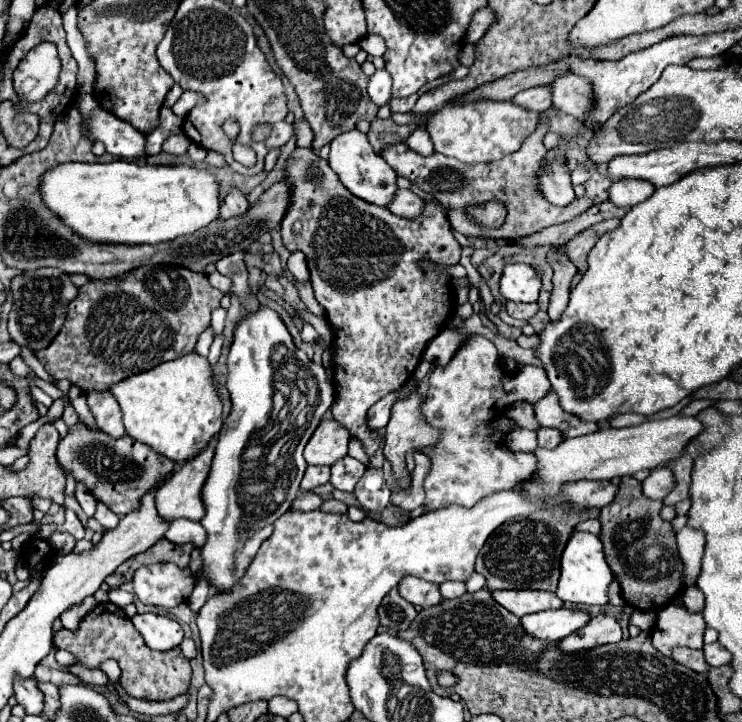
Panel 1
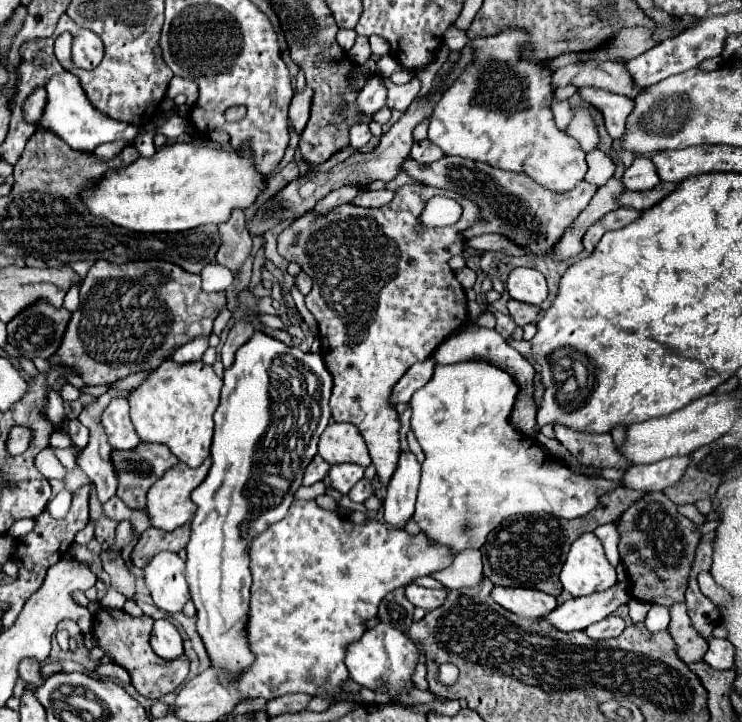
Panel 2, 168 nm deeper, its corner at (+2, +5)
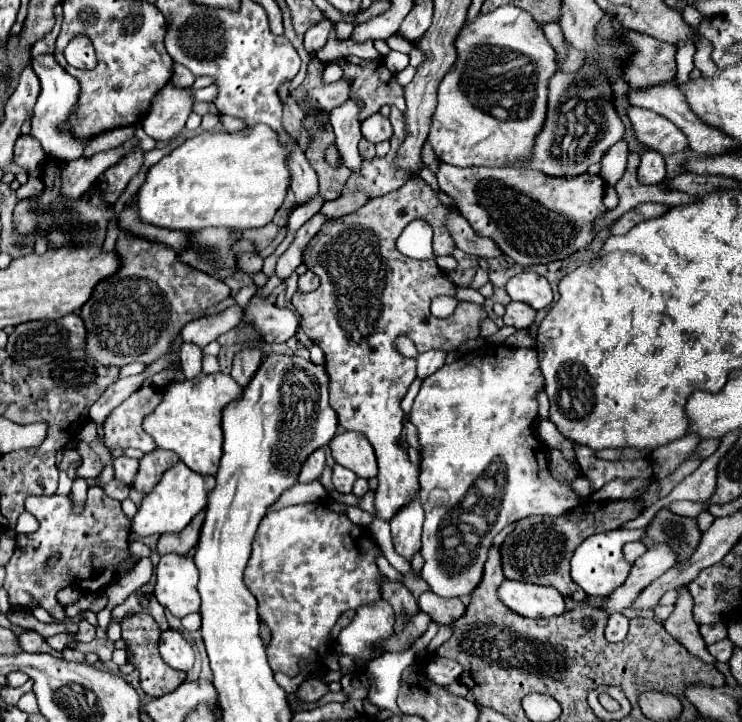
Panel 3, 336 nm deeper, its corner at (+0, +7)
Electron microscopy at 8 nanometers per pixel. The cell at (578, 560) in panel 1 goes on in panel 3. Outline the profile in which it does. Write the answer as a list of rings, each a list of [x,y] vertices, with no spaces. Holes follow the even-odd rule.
[[[618,529],[618,531],[608,531],[608,533],[598,533],[588,537],[588,541],[584,541],[574,557],[572,557],[572,579],[592,597],[608,597],[614,587],[620,587],[628,573],[630,573],[630,563],[624,559],[622,547],[624,543],[630,541],[640,541],[644,537],[646,529]]]

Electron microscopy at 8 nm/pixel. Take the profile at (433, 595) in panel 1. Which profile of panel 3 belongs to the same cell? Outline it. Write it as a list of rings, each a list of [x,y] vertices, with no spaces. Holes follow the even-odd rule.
[[[432,591],[422,593],[418,599],[418,605],[438,625],[452,625],[456,619],[460,619],[466,613],[466,605],[460,599],[442,599],[442,597],[436,597],[436,593]]]

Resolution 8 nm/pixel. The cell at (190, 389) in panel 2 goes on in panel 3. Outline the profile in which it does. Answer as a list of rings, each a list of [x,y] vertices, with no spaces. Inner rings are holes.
[[[224,373],[198,375],[184,383],[170,383],[164,389],[164,403],[144,419],[144,431],[156,441],[160,449],[174,451],[192,471],[200,475],[214,475],[222,457],[222,409],[240,399],[242,387]]]

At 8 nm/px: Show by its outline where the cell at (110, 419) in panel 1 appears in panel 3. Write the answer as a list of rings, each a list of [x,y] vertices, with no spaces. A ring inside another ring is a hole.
[[[140,387],[120,407],[116,407],[104,423],[104,445],[114,449],[134,447],[144,453],[156,449],[156,443],[142,429],[142,421],[162,401],[162,391],[154,387]]]

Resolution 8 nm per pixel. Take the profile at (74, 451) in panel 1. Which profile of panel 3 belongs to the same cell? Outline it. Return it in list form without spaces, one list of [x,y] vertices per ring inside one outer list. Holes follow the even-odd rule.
[[[156,449],[156,451],[144,455],[140,459],[140,469],[138,469],[138,475],[134,479],[134,489],[142,491],[142,493],[152,491],[158,485],[158,481],[162,479],[164,471],[168,471],[176,463],[178,463],[178,457],[172,451]]]

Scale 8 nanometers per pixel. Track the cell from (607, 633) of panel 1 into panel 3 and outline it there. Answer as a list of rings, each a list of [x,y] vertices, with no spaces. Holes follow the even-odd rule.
[[[612,613],[606,625],[606,639],[612,643],[620,643],[626,639],[628,633],[628,619],[622,613]]]

